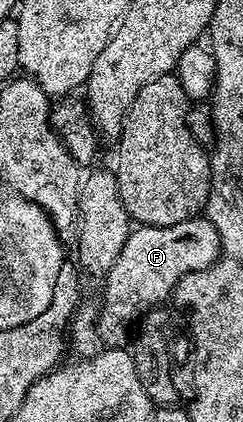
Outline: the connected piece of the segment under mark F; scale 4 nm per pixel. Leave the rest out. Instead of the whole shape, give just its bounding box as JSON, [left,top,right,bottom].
[97,216,223,348]

